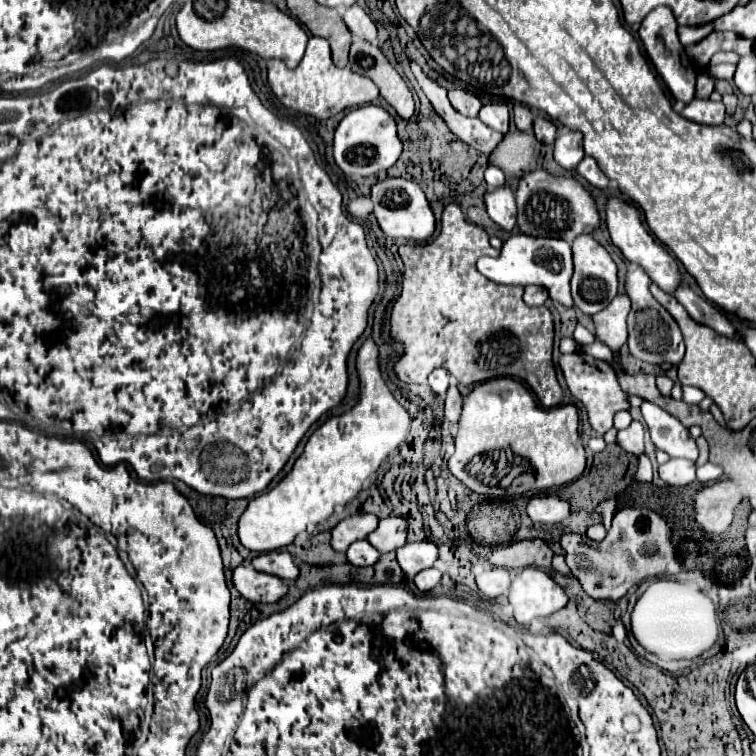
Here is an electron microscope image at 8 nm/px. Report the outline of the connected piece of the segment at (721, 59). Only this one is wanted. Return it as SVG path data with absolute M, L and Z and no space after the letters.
M718 52L710 60L710 66L718 65L719 63L737 63L740 56L734 52Z

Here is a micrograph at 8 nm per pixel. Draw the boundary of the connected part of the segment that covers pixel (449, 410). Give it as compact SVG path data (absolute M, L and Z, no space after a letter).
M451 383L447 389L447 399L445 399L445 419L455 423L459 421L459 413L461 413L461 393L457 385Z

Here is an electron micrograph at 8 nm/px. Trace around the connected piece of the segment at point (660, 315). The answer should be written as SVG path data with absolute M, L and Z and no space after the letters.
M637 267L635 271L627 271L625 275L625 293L631 299L631 315L627 317L627 325L629 325L629 351L635 353L637 359L643 359L645 363L671 363L677 365L681 363L683 355L685 355L685 345L683 345L683 337L679 331L679 325L675 323L675 319L665 311L665 307L661 307L655 297L649 291L649 277L645 275L645 271L641 267Z

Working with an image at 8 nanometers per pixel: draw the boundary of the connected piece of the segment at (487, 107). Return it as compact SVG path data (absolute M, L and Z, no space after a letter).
M485 103L479 111L479 119L495 131L507 133L509 129L509 109L505 103Z

